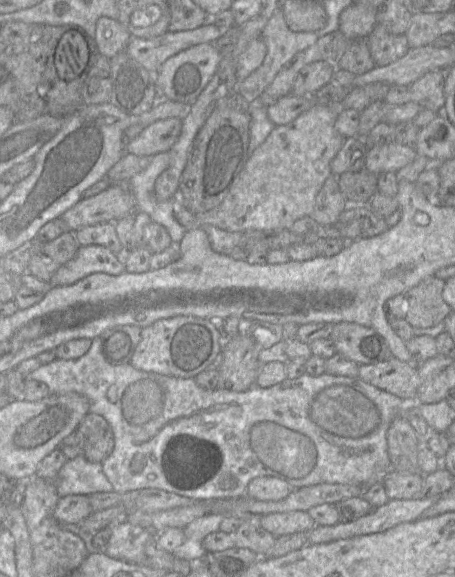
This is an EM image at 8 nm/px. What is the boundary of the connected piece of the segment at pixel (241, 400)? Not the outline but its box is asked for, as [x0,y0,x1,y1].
[25,337,412,500]

